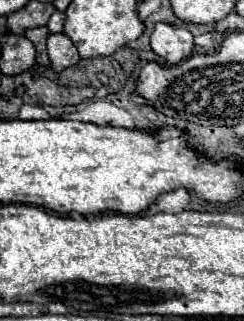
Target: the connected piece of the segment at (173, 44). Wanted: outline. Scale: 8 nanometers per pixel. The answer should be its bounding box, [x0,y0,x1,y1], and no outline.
[151,23,193,65]

